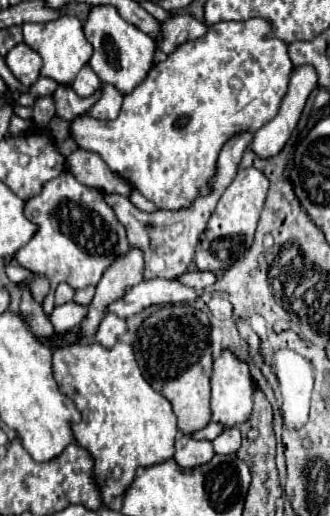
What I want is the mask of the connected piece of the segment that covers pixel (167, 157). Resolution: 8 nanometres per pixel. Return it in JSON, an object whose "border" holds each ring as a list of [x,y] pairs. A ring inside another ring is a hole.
{"border":[[[261,17],[247,19],[247,21],[241,21],[241,23],[223,21],[223,23],[211,25],[205,37],[179,45],[171,55],[167,55],[167,59],[163,63],[153,65],[149,69],[147,77],[129,95],[123,97],[121,113],[119,113],[117,119],[113,119],[113,121],[99,121],[99,119],[93,119],[91,115],[83,113],[83,115],[77,115],[75,119],[69,121],[69,135],[73,137],[73,141],[81,149],[99,153],[101,159],[107,165],[111,165],[111,169],[115,169],[115,173],[119,173],[121,177],[127,177],[127,181],[131,181],[131,185],[135,185],[141,191],[141,195],[147,197],[149,201],[153,201],[159,209],[181,209],[181,207],[187,207],[197,195],[209,191],[207,181],[215,173],[215,161],[217,161],[217,155],[219,155],[223,143],[229,137],[233,137],[235,133],[241,133],[241,131],[255,133],[259,127],[263,127],[269,119],[273,119],[277,115],[279,105],[281,105],[283,97],[287,95],[287,87],[289,87],[289,77],[291,77],[291,71],[293,71],[293,63],[291,63],[289,53],[287,53],[287,43],[279,41],[277,37],[271,37],[269,33],[271,33],[271,25],[267,25],[267,21],[263,21]]]}

